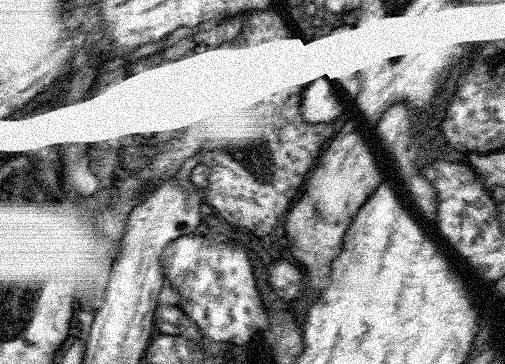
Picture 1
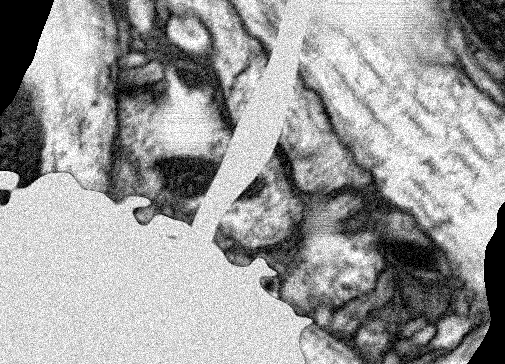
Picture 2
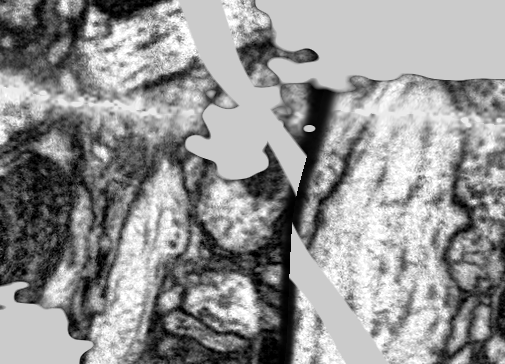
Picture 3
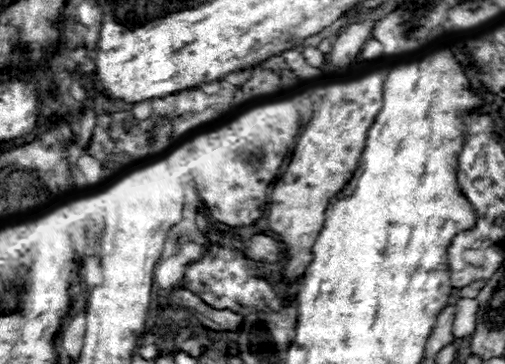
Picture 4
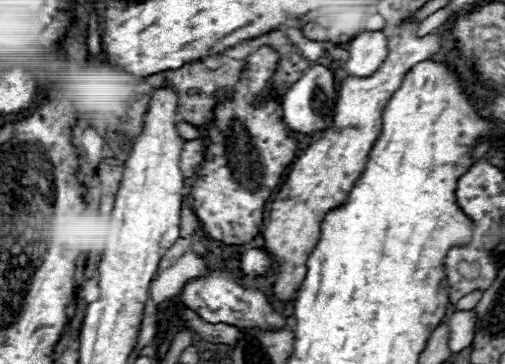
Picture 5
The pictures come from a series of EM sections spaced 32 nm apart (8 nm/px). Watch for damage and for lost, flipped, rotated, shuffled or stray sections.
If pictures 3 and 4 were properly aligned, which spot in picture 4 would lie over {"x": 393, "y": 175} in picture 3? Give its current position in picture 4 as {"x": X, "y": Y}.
{"x": 401, "y": 167}

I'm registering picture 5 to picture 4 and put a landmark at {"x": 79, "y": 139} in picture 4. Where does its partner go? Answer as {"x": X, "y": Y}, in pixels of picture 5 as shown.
{"x": 80, "y": 116}

